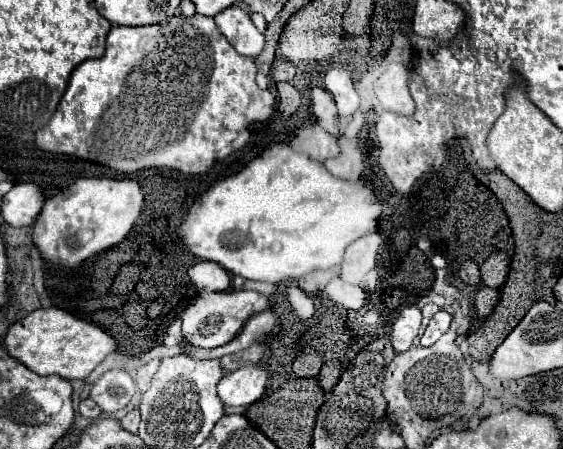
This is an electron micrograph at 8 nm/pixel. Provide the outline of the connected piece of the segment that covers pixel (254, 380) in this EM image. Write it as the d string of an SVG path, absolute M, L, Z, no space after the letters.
M240 367L220 379L218 397L226 407L250 407L264 395L266 379L268 373L262 367Z

